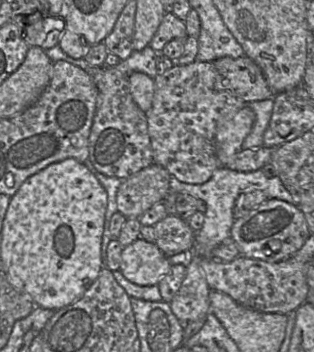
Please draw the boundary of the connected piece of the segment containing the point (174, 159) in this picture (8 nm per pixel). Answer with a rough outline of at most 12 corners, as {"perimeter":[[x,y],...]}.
{"perimeter":[[213,62],[154,78],[153,163],[188,184],[220,167],[218,123],[247,103]]}

